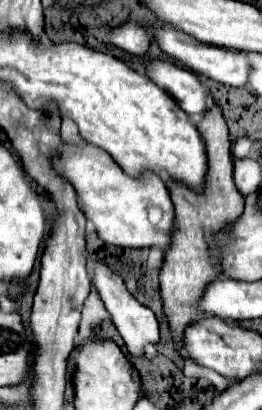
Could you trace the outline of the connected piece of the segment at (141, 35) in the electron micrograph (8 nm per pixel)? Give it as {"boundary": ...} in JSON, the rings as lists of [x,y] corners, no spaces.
{"boundary":[[[127,22],[121,28],[117,28],[111,34],[111,44],[135,54],[135,56],[143,56],[151,44],[151,36],[147,34],[147,30],[135,22]]]}

